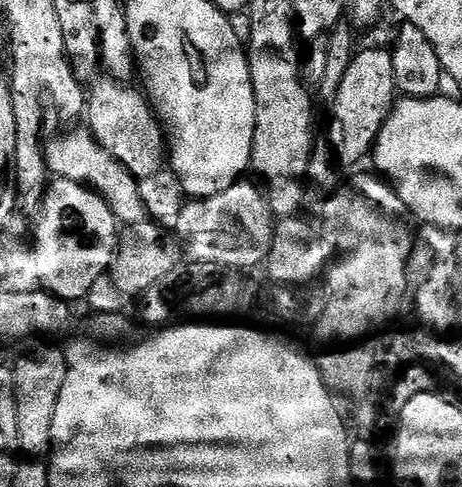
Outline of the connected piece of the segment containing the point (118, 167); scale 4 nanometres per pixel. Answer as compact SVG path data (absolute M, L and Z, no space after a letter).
M90 129L75 130L64 138L55 138L46 143L47 169L54 177L68 178L74 182L82 182L97 191L109 204L116 219L120 223L132 226L147 218L145 204L141 204L139 195L139 183L124 166L100 144Z

